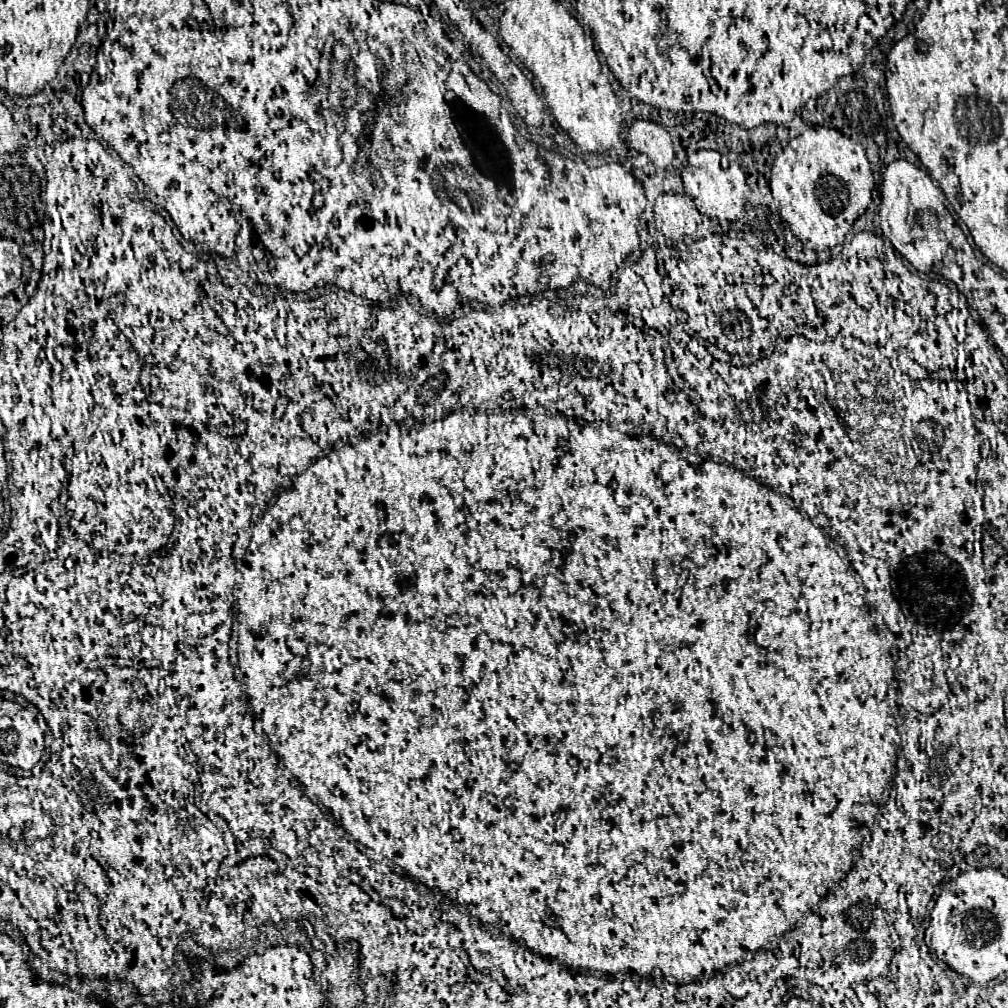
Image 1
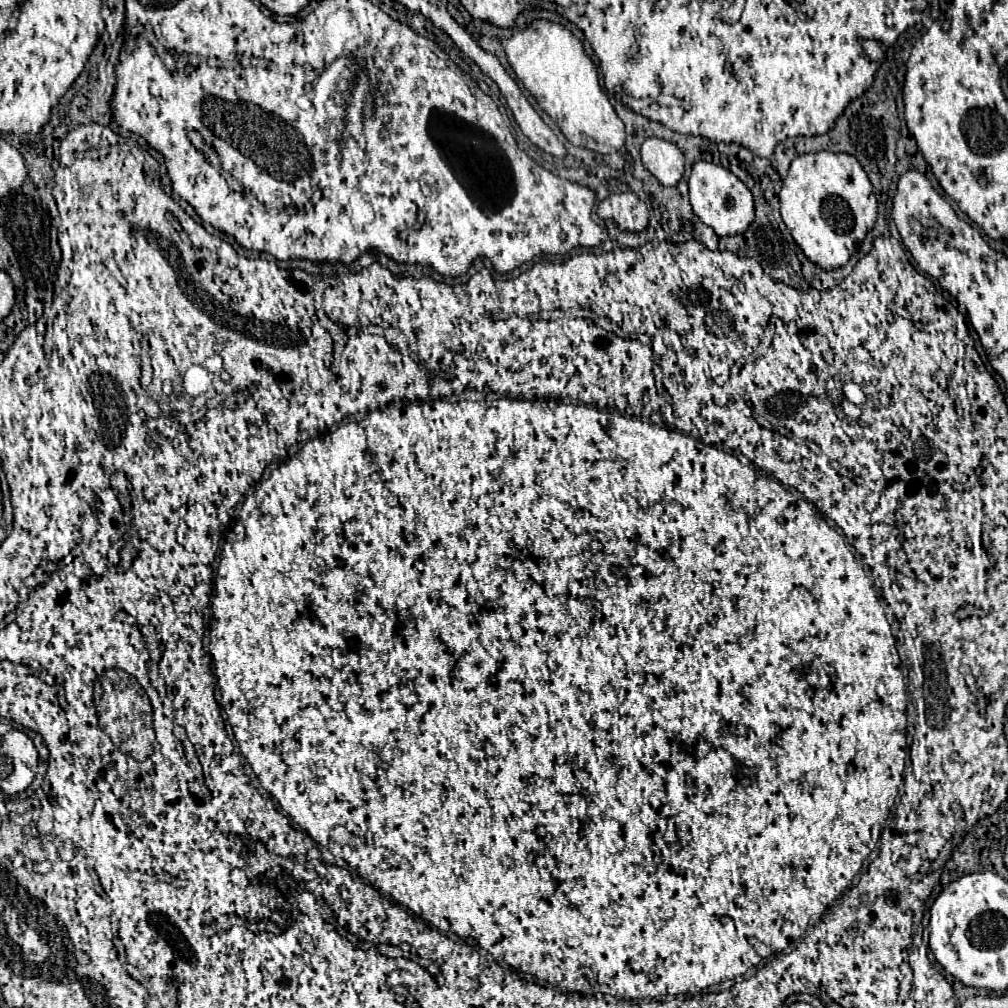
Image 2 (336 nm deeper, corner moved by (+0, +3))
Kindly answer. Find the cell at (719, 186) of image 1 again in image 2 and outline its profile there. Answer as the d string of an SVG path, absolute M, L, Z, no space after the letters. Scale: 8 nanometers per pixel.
M697 162L693 166L691 178L689 178L689 200L691 200L693 212L701 218L703 224L711 226L717 236L743 234L755 218L753 196L749 188L733 172L717 164Z

